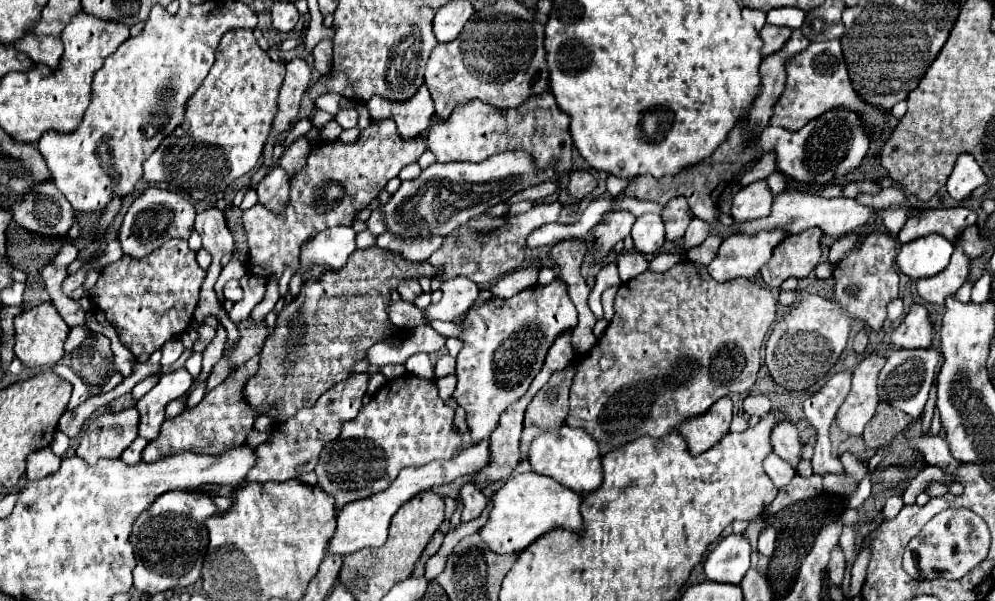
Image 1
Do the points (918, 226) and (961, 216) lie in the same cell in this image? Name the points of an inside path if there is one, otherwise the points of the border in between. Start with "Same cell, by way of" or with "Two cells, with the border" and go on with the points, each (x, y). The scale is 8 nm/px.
Same cell, by way of (938, 217)

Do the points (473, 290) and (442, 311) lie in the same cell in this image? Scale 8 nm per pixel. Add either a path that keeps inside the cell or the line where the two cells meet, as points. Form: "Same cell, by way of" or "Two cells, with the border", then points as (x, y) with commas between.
Same cell, by way of (460, 298), (448, 304)

